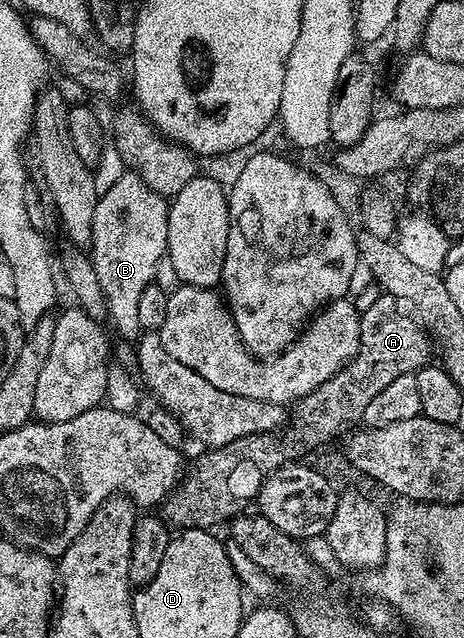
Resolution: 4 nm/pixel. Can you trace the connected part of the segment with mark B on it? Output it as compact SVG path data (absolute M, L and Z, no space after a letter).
M127 170L108 191L99 195L96 202L96 214L92 218L92 259L96 278L100 278L100 286L104 290L106 299L110 302L109 319L114 320L116 327L137 333L140 329L140 317L136 309L140 303L140 294L148 285L154 283L156 266L160 258L166 255L168 242L168 214L170 206L167 197L156 194L152 186L148 186L140 177Z

